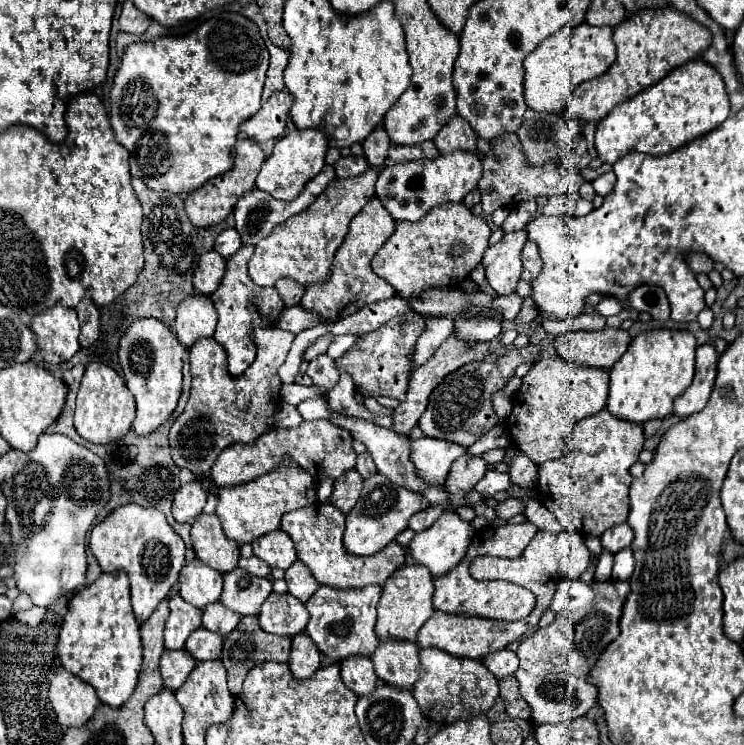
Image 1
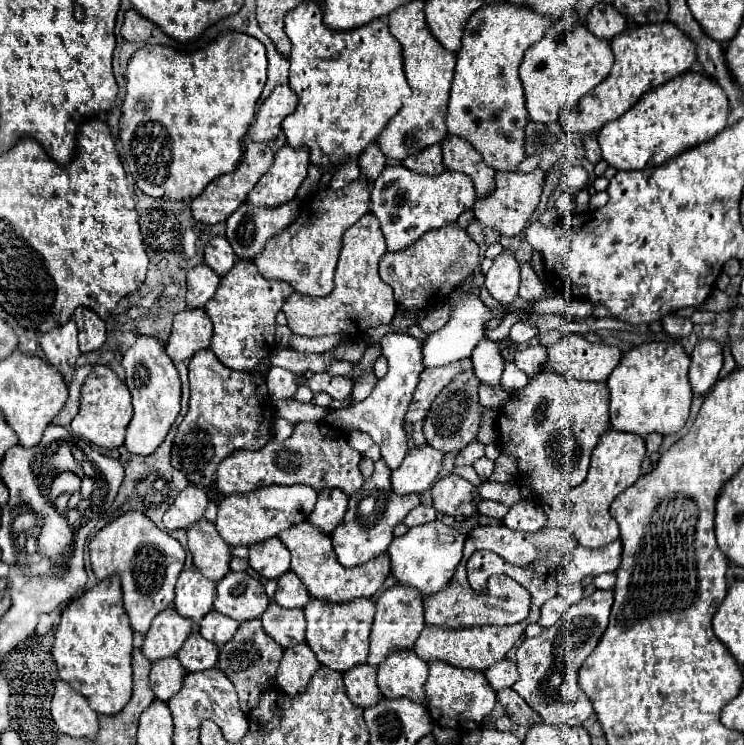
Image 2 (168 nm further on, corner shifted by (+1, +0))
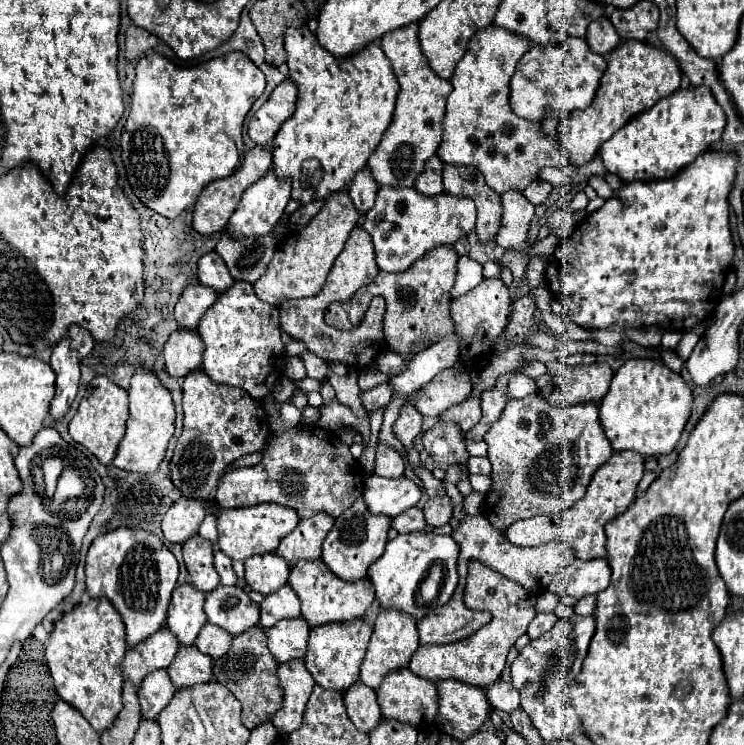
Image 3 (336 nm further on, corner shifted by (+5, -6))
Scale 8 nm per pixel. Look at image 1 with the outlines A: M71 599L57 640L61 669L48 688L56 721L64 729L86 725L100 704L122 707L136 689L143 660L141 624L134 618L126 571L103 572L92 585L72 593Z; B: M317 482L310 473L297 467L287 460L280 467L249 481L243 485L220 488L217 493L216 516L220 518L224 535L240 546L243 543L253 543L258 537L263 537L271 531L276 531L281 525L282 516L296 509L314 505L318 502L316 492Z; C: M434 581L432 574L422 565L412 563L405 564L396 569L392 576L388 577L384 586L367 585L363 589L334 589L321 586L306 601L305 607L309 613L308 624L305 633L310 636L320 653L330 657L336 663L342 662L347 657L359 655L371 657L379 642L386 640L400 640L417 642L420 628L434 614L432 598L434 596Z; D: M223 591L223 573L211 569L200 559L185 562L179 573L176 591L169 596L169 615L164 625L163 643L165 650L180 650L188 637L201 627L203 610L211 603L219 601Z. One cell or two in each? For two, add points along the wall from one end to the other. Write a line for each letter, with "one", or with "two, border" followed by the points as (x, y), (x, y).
A: two, border (61, 668), (87, 682), (94, 689), (95, 695), (101, 703)
B: one
C: two, border (381, 586), (373, 625), (373, 630), (379, 641)
D: two, border (176, 590), (186, 601), (202, 610)

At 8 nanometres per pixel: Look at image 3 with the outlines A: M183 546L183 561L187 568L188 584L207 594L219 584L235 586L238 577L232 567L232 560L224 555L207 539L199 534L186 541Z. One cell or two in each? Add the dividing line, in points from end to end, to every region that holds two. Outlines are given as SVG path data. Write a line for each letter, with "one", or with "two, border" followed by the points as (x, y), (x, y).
A: two, border (215, 549), (213, 551), (212, 564), (220, 583)

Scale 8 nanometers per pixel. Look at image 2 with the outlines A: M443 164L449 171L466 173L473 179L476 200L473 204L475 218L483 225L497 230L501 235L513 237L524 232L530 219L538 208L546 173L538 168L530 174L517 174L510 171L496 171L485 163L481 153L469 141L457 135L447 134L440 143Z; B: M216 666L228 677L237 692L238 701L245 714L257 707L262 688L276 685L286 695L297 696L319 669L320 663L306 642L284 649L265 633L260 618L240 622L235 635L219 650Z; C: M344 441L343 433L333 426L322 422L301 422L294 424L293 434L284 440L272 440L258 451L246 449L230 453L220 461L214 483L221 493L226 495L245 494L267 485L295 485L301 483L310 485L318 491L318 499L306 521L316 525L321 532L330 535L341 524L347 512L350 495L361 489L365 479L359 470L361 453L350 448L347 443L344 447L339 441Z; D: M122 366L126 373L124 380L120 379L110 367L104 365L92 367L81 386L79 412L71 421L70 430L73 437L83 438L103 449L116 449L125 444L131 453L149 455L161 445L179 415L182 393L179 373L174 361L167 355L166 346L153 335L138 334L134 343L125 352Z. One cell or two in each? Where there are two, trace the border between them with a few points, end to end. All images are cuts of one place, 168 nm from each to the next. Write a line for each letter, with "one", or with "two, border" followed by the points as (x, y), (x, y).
A: two, border (496, 171), (493, 175), (494, 184), (490, 191), (476, 196)
B: two, border (284, 649), (275, 673), (275, 684)
C: two, border (318, 492), (322, 488), (338, 487), (349, 496)
D: two, border (124, 380), (131, 398), (133, 410), (126, 426), (124, 443)

